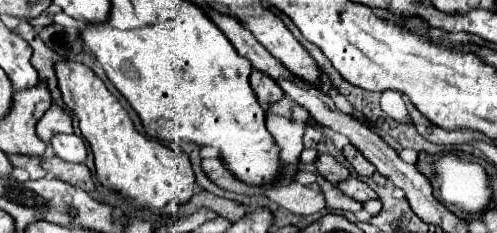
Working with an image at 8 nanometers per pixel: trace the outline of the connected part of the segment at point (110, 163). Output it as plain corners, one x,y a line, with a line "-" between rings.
61,60
57,62
55,72
63,102
79,118
83,138
95,154
99,182
131,198
135,206
147,206
157,214
175,216
177,206
187,202
195,192
195,174
189,156
183,150
171,150
165,144
137,132
121,102
83,62

